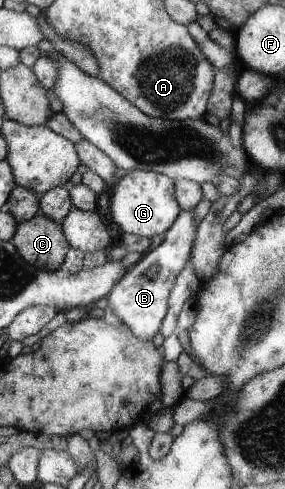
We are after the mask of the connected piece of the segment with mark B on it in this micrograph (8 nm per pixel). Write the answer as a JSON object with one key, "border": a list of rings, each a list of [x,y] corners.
{"border":[[[193,210],[182,212],[166,238],[148,254],[145,254],[107,295],[108,306],[126,324],[130,331],[143,340],[153,340],[161,329],[169,308],[169,297],[176,278],[191,260],[195,234],[197,233]]]}

